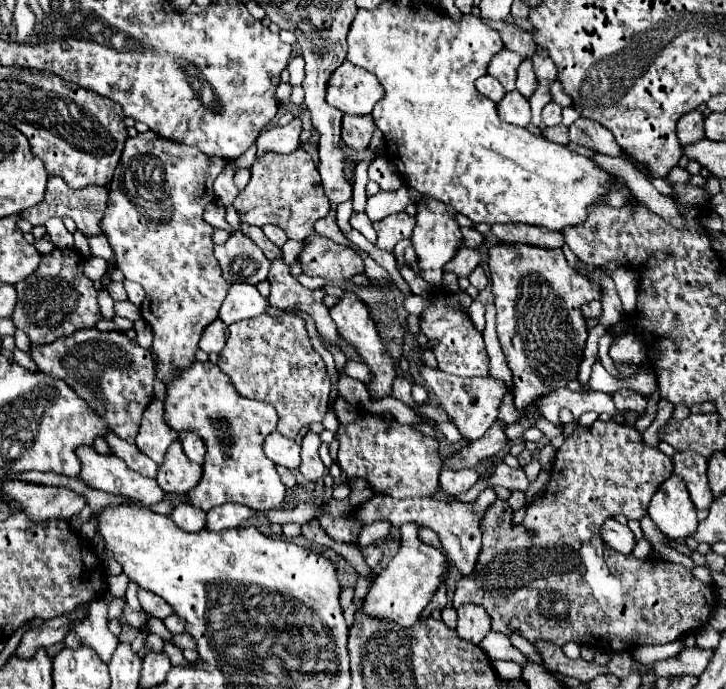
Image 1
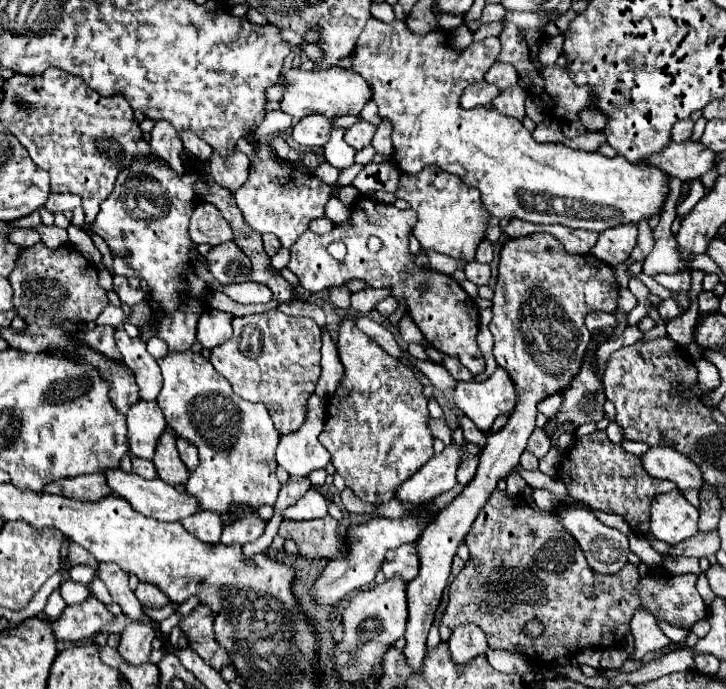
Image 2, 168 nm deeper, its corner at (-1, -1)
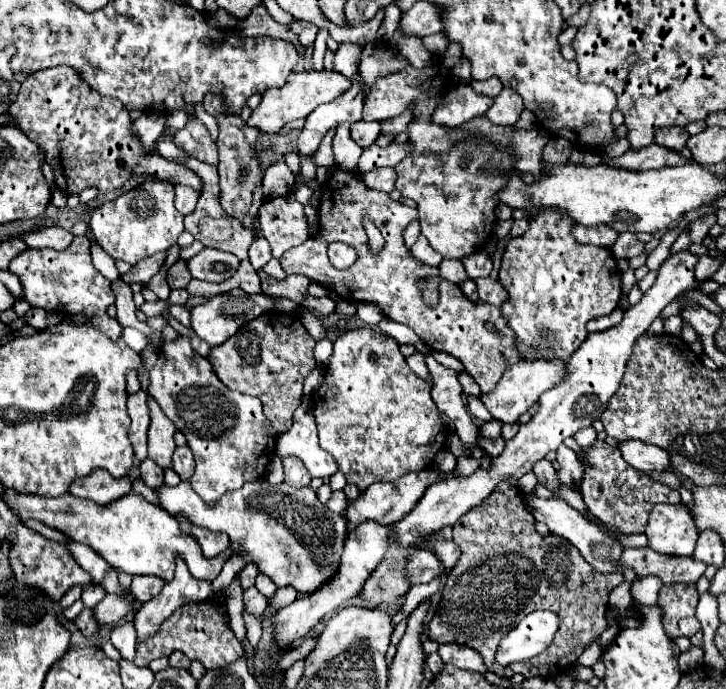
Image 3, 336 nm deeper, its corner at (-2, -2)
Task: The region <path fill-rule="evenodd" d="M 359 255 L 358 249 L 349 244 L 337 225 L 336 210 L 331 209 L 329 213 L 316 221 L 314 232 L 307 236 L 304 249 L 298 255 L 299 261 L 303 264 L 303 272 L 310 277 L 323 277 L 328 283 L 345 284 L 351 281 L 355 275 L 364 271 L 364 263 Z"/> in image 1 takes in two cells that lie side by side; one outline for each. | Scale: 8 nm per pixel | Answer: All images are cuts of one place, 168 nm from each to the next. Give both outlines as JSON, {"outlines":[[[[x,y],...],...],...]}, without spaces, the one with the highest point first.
{"outlines":[[[[335,209],[329,210],[329,213],[325,217],[316,221],[314,232],[320,235],[320,237],[331,239],[334,243],[340,245],[349,244],[345,234],[342,233],[341,229],[339,229],[339,225],[337,225]]],[[[312,232],[298,255],[303,272],[310,277],[323,277],[328,283],[345,284],[364,271],[358,249],[351,244],[340,245]]]]}

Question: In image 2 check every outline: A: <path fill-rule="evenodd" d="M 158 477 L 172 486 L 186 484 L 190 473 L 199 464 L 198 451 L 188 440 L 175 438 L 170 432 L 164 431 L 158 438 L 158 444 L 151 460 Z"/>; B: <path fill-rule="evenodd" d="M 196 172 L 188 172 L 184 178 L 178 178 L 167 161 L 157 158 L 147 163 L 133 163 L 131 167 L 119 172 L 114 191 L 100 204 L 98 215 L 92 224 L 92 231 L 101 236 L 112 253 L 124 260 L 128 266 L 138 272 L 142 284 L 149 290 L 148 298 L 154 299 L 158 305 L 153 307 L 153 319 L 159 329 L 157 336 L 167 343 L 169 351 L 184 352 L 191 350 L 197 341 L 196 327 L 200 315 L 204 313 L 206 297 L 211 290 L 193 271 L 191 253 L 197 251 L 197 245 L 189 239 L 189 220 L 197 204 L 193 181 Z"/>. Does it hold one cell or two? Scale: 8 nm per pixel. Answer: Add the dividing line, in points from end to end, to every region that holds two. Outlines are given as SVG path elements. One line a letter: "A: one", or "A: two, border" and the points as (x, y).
A: two, border (177, 439), (175, 445), (179, 458), (190, 472)
B: one

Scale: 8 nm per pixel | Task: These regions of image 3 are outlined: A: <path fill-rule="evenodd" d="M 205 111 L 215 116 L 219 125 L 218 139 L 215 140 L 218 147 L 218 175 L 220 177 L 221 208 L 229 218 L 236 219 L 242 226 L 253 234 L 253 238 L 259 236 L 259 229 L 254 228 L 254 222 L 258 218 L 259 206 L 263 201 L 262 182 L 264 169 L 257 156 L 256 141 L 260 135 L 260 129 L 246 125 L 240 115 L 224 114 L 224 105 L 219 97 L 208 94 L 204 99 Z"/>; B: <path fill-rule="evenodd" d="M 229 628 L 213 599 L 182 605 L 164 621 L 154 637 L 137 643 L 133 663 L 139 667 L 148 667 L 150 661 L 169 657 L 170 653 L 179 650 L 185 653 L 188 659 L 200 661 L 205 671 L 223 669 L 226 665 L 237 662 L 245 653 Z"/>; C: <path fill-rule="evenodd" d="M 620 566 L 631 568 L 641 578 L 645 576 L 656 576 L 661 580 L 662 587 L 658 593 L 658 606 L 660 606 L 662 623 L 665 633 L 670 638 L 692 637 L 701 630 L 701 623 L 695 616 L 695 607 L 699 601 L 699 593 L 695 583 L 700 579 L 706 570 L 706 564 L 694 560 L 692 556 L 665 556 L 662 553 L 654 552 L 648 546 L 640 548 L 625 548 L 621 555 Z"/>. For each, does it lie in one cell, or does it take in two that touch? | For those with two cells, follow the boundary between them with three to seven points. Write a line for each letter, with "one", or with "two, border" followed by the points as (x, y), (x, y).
A: one
B: one
C: two, border (662, 584), (678, 583), (694, 584)

